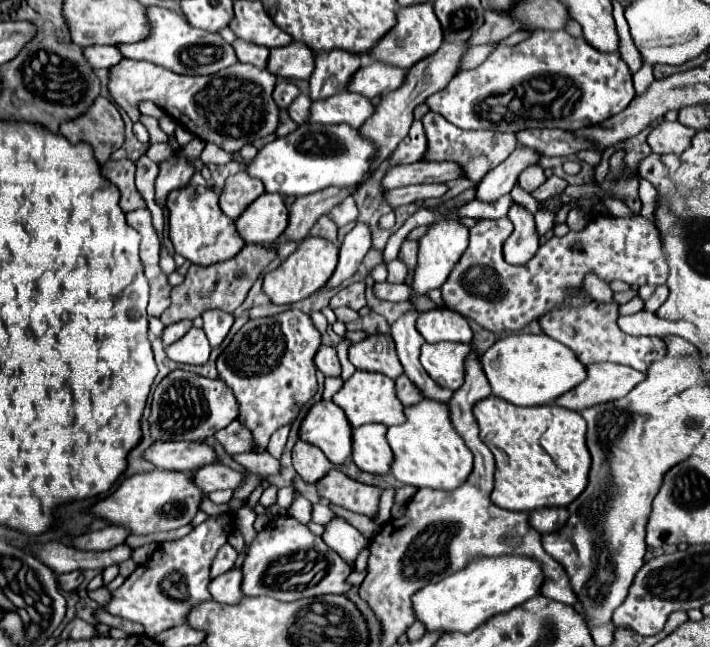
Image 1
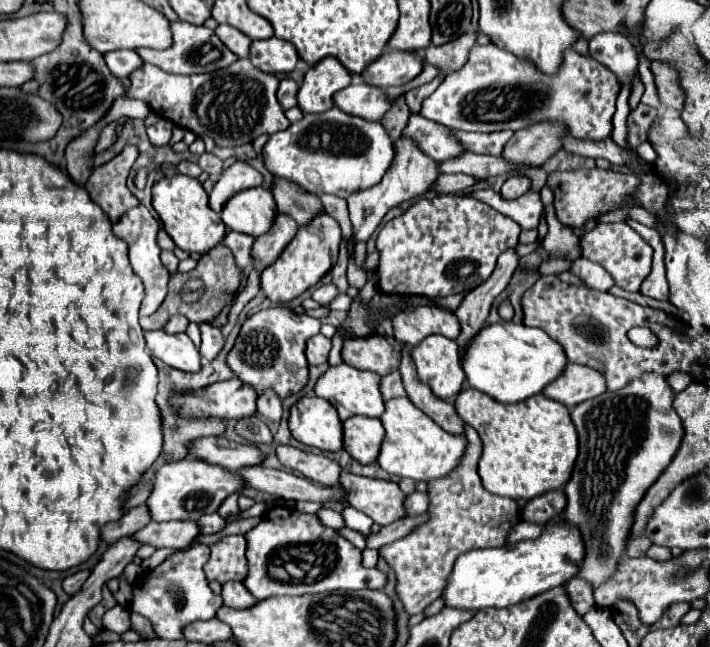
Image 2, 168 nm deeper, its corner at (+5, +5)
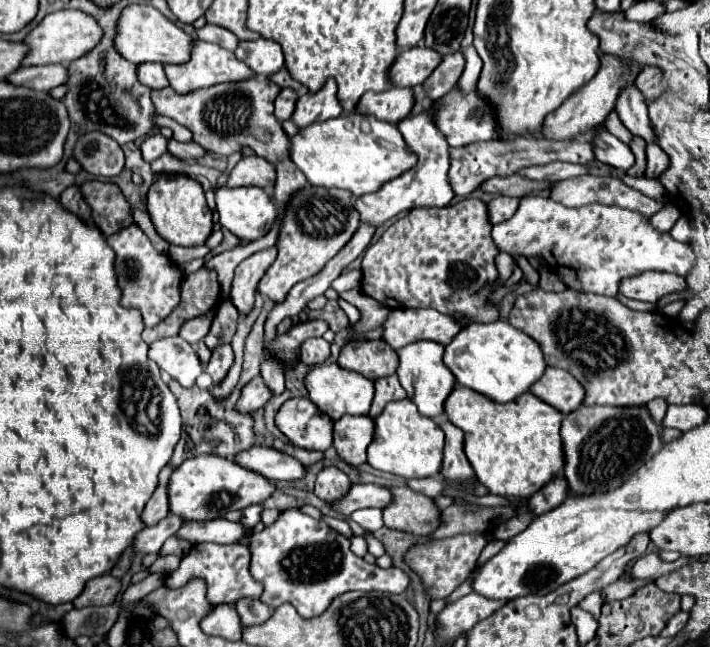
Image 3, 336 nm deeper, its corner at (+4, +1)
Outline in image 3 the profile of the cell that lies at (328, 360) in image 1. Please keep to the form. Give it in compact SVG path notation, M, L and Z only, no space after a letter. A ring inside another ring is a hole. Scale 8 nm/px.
M311 338L301 344L299 348L299 360L307 366L323 364L329 356L329 342L323 338Z

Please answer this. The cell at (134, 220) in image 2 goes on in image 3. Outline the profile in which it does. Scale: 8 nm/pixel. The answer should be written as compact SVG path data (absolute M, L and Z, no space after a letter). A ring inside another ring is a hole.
M131 224L125 230L109 236L107 244L115 252L117 284L123 292L121 306L137 308L145 326L159 324L181 302L181 282L185 276L183 270L177 270L177 264L167 254L159 254L137 224Z

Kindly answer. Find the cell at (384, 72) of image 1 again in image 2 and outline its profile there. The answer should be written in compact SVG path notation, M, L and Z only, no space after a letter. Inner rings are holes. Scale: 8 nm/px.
M382 52L380 58L376 58L372 64L366 66L366 70L360 74L362 80L370 86L388 88L388 86L404 86L412 78L416 78L422 72L422 56L420 52Z

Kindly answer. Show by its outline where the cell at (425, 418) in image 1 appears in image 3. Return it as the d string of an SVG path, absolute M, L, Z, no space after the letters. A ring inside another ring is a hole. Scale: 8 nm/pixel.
M409 398L389 402L383 412L375 418L373 442L367 448L367 462L375 470L391 472L405 480L439 476L443 462L443 430L435 420L429 420L417 412L417 406Z

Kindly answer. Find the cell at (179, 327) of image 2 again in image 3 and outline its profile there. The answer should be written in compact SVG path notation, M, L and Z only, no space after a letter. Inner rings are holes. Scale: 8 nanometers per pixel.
M219 304L215 306L213 312L209 310L209 314L203 314L203 316L197 316L197 318L185 322L183 328L181 328L181 334L179 334L179 336L181 336L183 340L187 340L189 344L197 344L197 342L201 342L201 340L207 336L209 328L211 328L211 324L213 324L213 318L217 316L217 310L219 310Z

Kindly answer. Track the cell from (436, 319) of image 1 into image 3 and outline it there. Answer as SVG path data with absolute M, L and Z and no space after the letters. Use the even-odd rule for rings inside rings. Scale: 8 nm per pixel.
M399 308L391 310L383 322L383 340L393 350L419 340L433 340L447 346L459 330L457 322L433 308Z

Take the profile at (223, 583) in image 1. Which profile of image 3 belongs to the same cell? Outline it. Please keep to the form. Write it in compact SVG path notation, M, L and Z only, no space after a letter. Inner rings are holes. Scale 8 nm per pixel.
M243 598L239 602L235 602L235 608L241 616L243 626L257 626L267 622L267 618L271 618L273 610L269 606L265 606L259 600L251 600L251 598Z

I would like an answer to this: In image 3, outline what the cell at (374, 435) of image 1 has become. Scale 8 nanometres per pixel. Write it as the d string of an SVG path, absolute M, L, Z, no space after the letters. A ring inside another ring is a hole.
M341 416L333 424L333 448L351 466L365 462L367 446L373 438L373 420L369 416Z

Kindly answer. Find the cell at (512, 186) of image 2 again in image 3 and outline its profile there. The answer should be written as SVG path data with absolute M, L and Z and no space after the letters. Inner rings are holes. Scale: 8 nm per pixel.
M497 196L497 198L493 198L487 204L491 224L499 224L499 222L511 218L517 212L517 206L519 206L517 198L509 198L509 196Z

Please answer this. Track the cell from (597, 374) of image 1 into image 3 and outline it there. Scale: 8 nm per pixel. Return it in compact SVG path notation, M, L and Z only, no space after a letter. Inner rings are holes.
M551 366L545 368L545 374L529 390L563 414L577 410L585 396L583 386L567 370Z

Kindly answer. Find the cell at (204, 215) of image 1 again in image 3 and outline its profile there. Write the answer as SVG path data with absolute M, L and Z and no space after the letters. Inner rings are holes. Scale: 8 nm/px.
M159 174L155 176L149 192L147 192L147 212L155 224L155 230L169 244L177 246L201 246L211 234L213 220L211 210L205 202L205 194L201 184L183 174Z

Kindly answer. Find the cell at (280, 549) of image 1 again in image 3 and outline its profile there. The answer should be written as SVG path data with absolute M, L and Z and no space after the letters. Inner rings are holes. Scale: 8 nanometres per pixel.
M299 508L281 512L275 524L251 536L251 574L265 586L261 602L271 608L289 602L301 616L315 618L331 606L333 598L351 590L405 592L409 576L401 568L383 570L375 564L367 564L355 556L349 546L349 540L331 530L323 520L313 520Z

